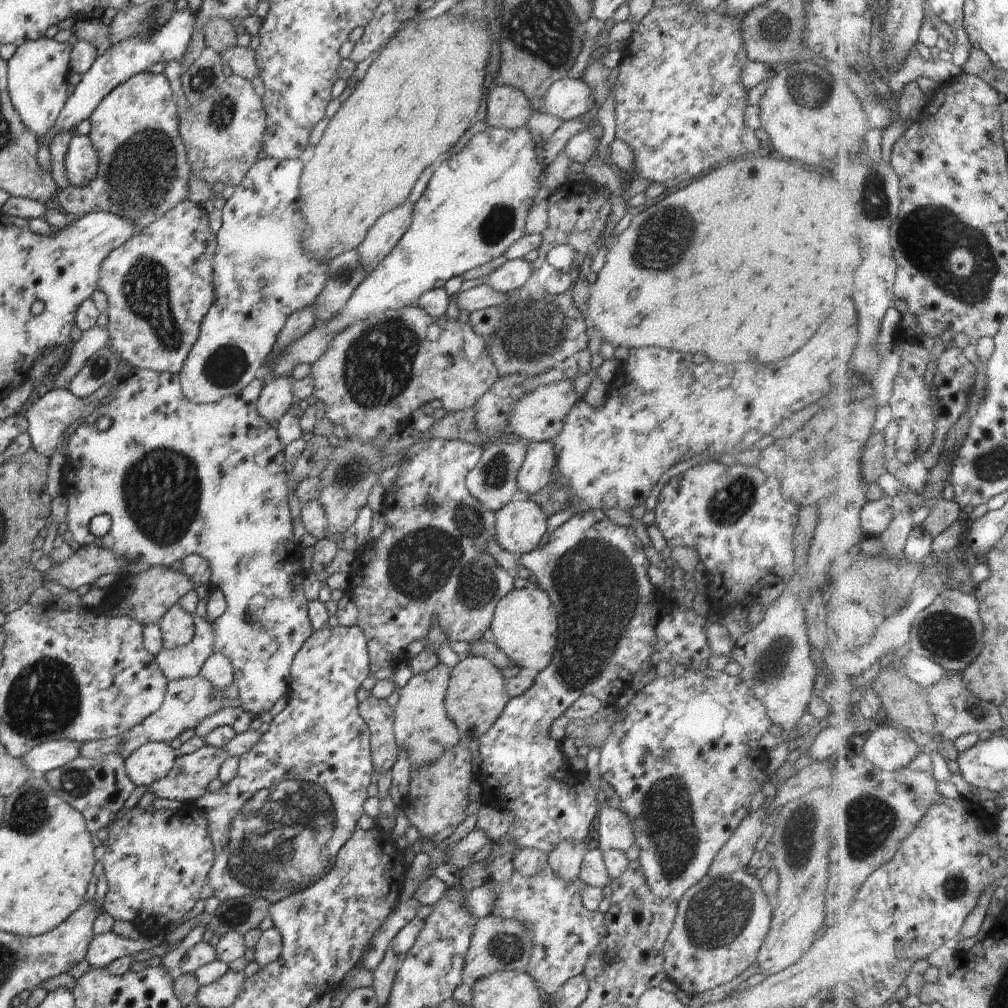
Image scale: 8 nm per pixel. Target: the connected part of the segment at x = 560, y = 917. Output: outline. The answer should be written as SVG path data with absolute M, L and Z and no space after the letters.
M548 864L531 877L514 871L506 882L497 883L488 878L485 883L491 883L496 894L489 915L499 919L517 920L520 924L525 925L529 932L533 945L525 972L535 980L538 986L544 988L546 994L552 997L562 984L583 972L591 952L601 943L606 932L604 914L597 910L590 912L584 908L581 896L586 884L580 878L571 881L564 880Z

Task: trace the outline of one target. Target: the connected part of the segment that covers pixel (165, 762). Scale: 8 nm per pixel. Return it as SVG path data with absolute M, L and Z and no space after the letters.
M165 741L145 743L125 758L125 769L137 787L150 786L172 770L177 756L176 750Z

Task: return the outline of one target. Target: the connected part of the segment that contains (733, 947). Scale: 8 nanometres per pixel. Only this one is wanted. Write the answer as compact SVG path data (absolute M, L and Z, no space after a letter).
M748 869L718 878L704 877L677 903L677 915L663 946L667 976L690 997L732 982L757 961L765 936L771 929L769 898Z

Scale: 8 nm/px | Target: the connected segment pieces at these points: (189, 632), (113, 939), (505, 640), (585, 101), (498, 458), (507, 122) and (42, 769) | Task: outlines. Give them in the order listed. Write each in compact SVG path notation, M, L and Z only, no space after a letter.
M178 604L161 614L158 625L162 631L164 649L186 646L193 639L193 615Z
M112 931L96 936L90 942L85 959L92 969L107 967L111 962L122 957L128 957L134 952L149 950L154 946L166 942L165 937L144 938L134 941L121 938Z
M521 583L496 605L491 622L495 645L514 665L543 671L552 660L557 643L557 614L546 591Z
M564 77L546 91L542 112L562 118L563 121L578 119L594 112L596 104L591 88L581 78Z
M494 442L482 451L478 464L466 475L465 485L470 494L488 510L496 512L516 499L517 479L527 447L521 444Z
M496 86L488 94L485 123L494 128L515 129L527 124L532 113L531 102L517 88Z
M66 739L46 741L29 750L20 759L37 776L59 769L67 762L77 759L81 756L80 749L80 741L69 741Z

